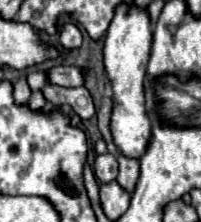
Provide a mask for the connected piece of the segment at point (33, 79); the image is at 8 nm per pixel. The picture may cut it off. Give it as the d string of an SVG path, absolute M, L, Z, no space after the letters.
M32 72L32 74L28 74L26 82L28 82L28 86L30 86L30 90L32 90L32 92L42 90L42 88L48 84L48 80L46 80L46 74L44 74L44 72Z

